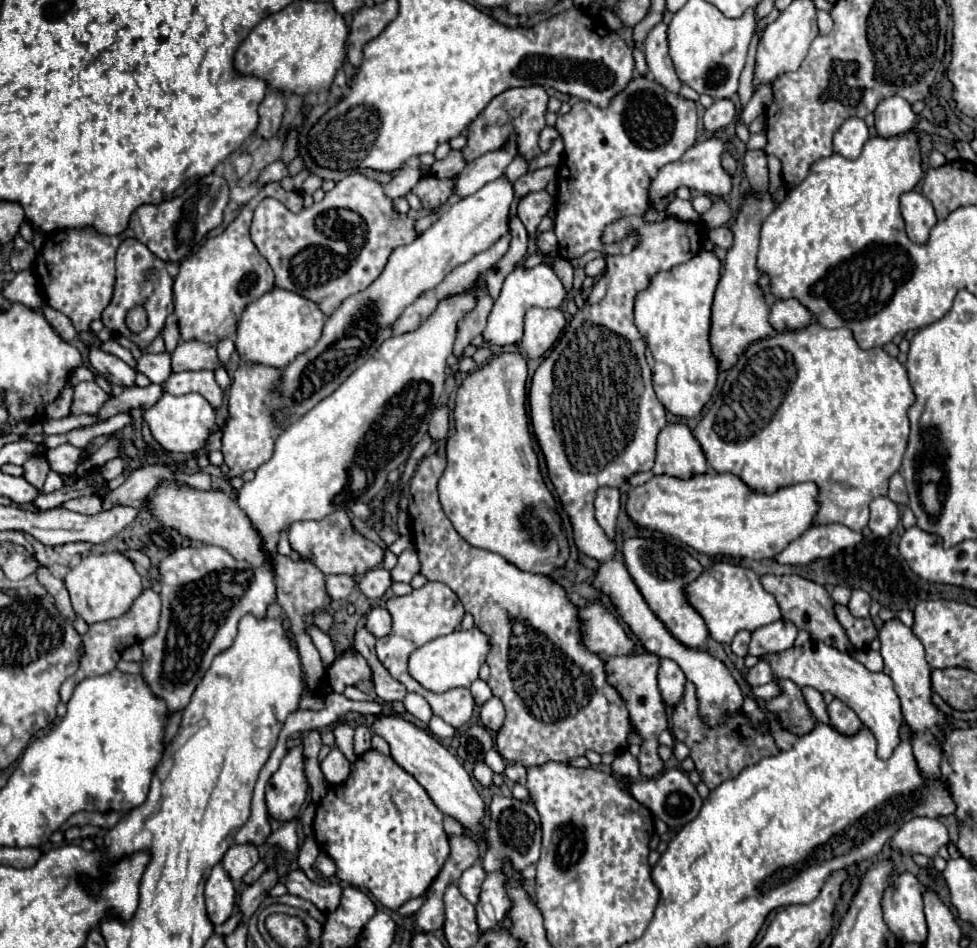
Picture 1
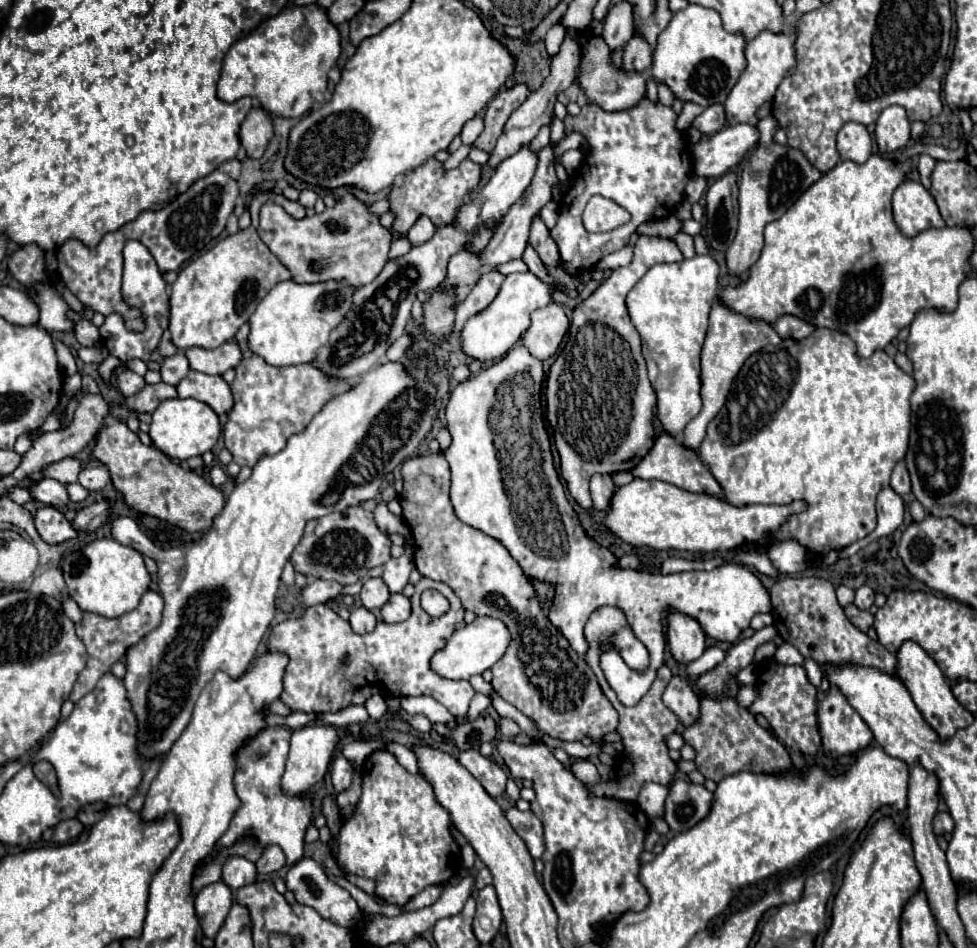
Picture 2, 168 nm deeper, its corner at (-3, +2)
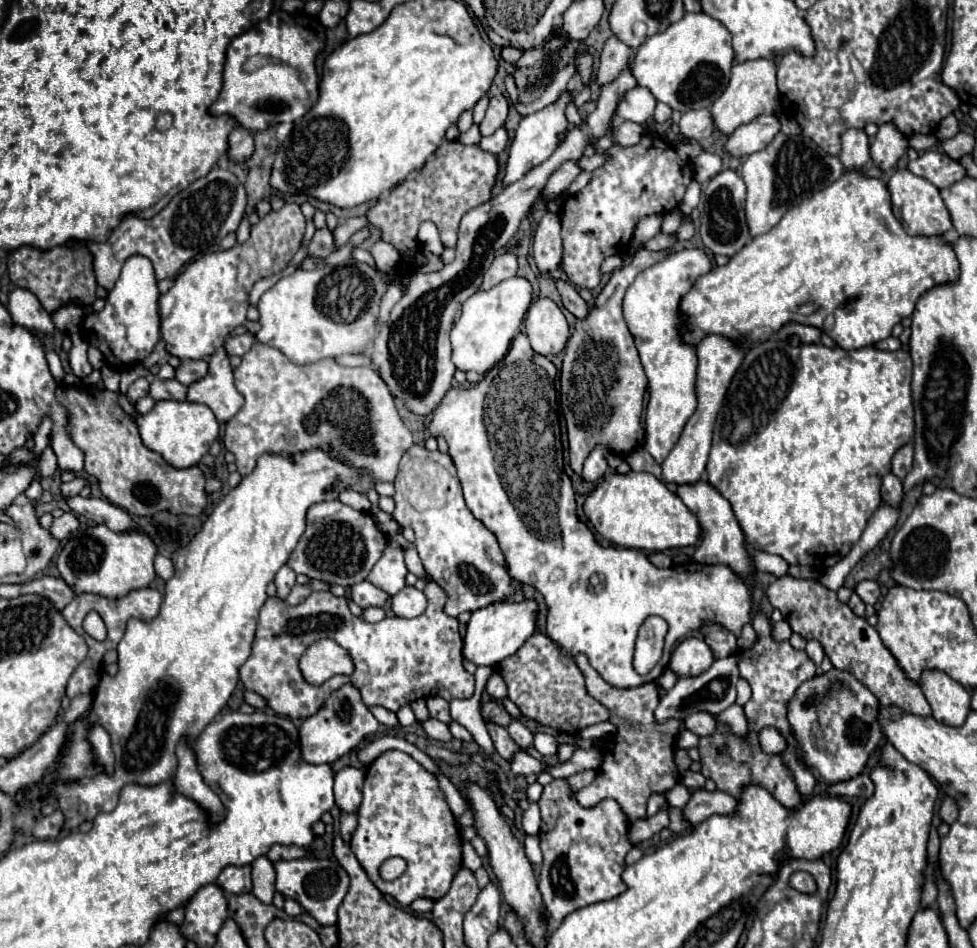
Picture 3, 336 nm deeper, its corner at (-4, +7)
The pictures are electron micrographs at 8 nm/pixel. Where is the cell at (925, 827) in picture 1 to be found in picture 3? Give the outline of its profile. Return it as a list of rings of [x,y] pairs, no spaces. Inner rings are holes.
[[[945,797],[943,805],[941,805],[941,809],[939,809],[939,815],[941,815],[941,819],[943,819],[945,823],[951,825],[951,823],[957,819],[957,815],[959,815],[959,805],[957,805],[957,801],[955,801],[953,797]]]

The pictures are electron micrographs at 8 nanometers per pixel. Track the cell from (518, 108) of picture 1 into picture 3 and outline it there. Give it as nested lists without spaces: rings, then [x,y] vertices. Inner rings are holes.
[[[493,95],[487,107],[487,115],[479,125],[481,135],[483,137],[493,135],[505,123],[505,119],[507,119],[507,99],[503,95]]]

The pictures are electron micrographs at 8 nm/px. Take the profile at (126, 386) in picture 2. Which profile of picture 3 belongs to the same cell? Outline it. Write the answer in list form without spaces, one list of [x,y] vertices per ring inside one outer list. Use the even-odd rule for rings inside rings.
[[[139,377],[139,379],[129,387],[127,399],[129,399],[131,405],[135,405],[135,403],[137,403],[141,397],[145,397],[145,395],[149,395],[149,381],[147,381],[145,377]]]

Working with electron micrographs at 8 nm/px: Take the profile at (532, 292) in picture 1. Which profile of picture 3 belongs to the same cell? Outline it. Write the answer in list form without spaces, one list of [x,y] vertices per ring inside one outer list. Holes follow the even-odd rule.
[[[511,277],[493,289],[487,291],[475,291],[463,305],[461,317],[455,321],[451,329],[451,361],[457,369],[463,373],[477,371],[479,375],[485,375],[495,363],[499,363],[515,333],[519,331],[519,325],[529,309],[531,303],[531,283],[523,277]]]

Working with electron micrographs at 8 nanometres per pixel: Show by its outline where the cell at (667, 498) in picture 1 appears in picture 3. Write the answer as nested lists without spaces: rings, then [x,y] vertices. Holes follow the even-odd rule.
[[[651,473],[605,475],[585,497],[583,513],[595,531],[613,545],[641,551],[665,551],[673,547],[689,547],[699,541],[701,527],[697,517],[683,505],[679,495],[671,493]]]

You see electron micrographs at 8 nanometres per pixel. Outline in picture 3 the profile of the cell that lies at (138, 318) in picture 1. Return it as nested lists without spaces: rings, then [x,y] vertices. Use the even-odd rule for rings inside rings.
[[[213,167],[205,177],[193,181],[187,189],[177,193],[163,211],[153,219],[139,219],[127,215],[105,243],[85,243],[93,253],[93,269],[97,283],[107,291],[113,289],[123,263],[133,255],[143,255],[151,259],[157,279],[173,279],[179,271],[221,243],[221,239],[237,231],[241,219],[245,217],[247,193],[239,179],[225,169]]]

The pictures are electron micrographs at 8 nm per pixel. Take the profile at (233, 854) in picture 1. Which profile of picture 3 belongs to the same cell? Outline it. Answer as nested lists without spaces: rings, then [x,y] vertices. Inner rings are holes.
[[[243,865],[243,867],[225,867],[221,871],[221,875],[217,877],[217,885],[225,891],[225,893],[249,893],[251,891],[251,867]]]

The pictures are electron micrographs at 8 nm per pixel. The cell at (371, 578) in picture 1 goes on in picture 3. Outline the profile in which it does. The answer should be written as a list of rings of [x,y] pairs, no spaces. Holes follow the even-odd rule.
[[[363,581],[363,583],[357,583],[351,587],[351,601],[357,603],[361,609],[367,609],[367,607],[383,607],[385,601],[387,601],[387,593],[377,589],[373,583],[369,581]]]

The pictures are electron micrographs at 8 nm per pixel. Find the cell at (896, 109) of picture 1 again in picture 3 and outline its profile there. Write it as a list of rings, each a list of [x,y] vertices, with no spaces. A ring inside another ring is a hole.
[[[885,123],[879,127],[879,133],[875,135],[875,141],[871,145],[871,159],[877,167],[889,171],[907,151],[907,145],[907,137],[893,123]]]

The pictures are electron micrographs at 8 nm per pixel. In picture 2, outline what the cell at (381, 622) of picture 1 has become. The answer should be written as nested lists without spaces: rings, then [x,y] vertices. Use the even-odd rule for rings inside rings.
[[[392,594],[390,600],[380,608],[380,616],[388,624],[404,622],[410,616],[410,600],[402,594]]]

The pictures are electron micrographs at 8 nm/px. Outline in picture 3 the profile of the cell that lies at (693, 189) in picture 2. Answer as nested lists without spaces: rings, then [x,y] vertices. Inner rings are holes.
[[[703,151],[699,157],[693,159],[693,169],[695,169],[695,179],[699,183],[707,183],[711,177],[715,177],[723,169],[723,159],[715,153]]]

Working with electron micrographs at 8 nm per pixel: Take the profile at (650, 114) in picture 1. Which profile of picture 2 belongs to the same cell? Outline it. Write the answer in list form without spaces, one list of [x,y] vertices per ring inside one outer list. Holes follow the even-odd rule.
[[[646,96],[636,106],[622,110],[622,112],[596,110],[596,104],[586,104],[586,106],[582,106],[578,116],[566,116],[564,118],[566,136],[572,132],[580,132],[584,136],[584,146],[580,146],[580,152],[584,154],[584,162],[576,172],[574,184],[570,184],[570,188],[564,192],[562,202],[560,202],[560,220],[550,230],[552,238],[556,234],[556,244],[560,248],[562,268],[568,274],[580,274],[584,270],[594,268],[602,256],[624,248],[628,244],[630,234],[640,224],[654,220],[654,218],[666,218],[666,216],[676,212],[676,208],[684,196],[684,180],[688,182],[688,178],[692,174],[692,160],[690,160],[688,150],[684,148],[684,134],[676,128],[676,120],[678,120],[678,112],[674,112],[672,106],[652,102]],[[594,194],[610,198],[616,204],[620,204],[622,208],[626,208],[630,212],[632,220],[628,224],[622,224],[616,230],[610,230],[610,232],[598,232],[598,234],[588,232],[582,224],[582,212],[584,212],[586,202]]]

